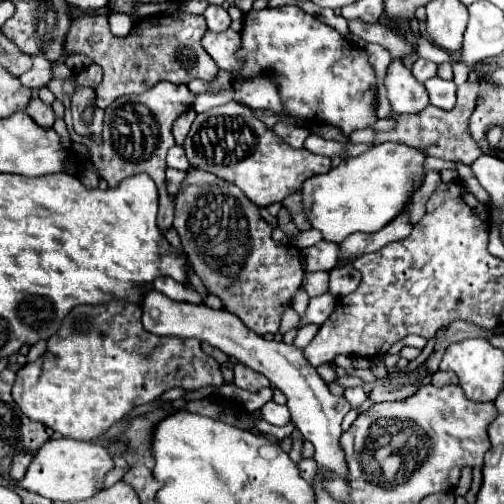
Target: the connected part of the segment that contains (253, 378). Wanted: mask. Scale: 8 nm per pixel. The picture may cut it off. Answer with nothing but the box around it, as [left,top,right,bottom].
[233,364,271,392]

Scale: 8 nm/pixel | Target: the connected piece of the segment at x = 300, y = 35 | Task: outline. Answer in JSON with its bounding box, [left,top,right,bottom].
[187,4,377,136]

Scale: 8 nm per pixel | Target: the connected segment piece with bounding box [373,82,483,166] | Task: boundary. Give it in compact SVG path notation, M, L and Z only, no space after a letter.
M461 84L457 90L457 104L453 110L439 110L435 106L427 106L427 110L419 114L407 114L407 116L395 116L397 126L389 132L377 132L373 144L385 142L385 140L401 140L409 146L423 148L429 156L443 158L443 160L453 160L461 164L473 164L483 152L477 146L477 142L471 138L469 132L469 116L473 114L475 106L479 100L479 84Z

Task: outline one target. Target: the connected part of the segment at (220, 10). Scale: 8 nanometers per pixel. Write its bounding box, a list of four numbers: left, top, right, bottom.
[203,6,231,32]

